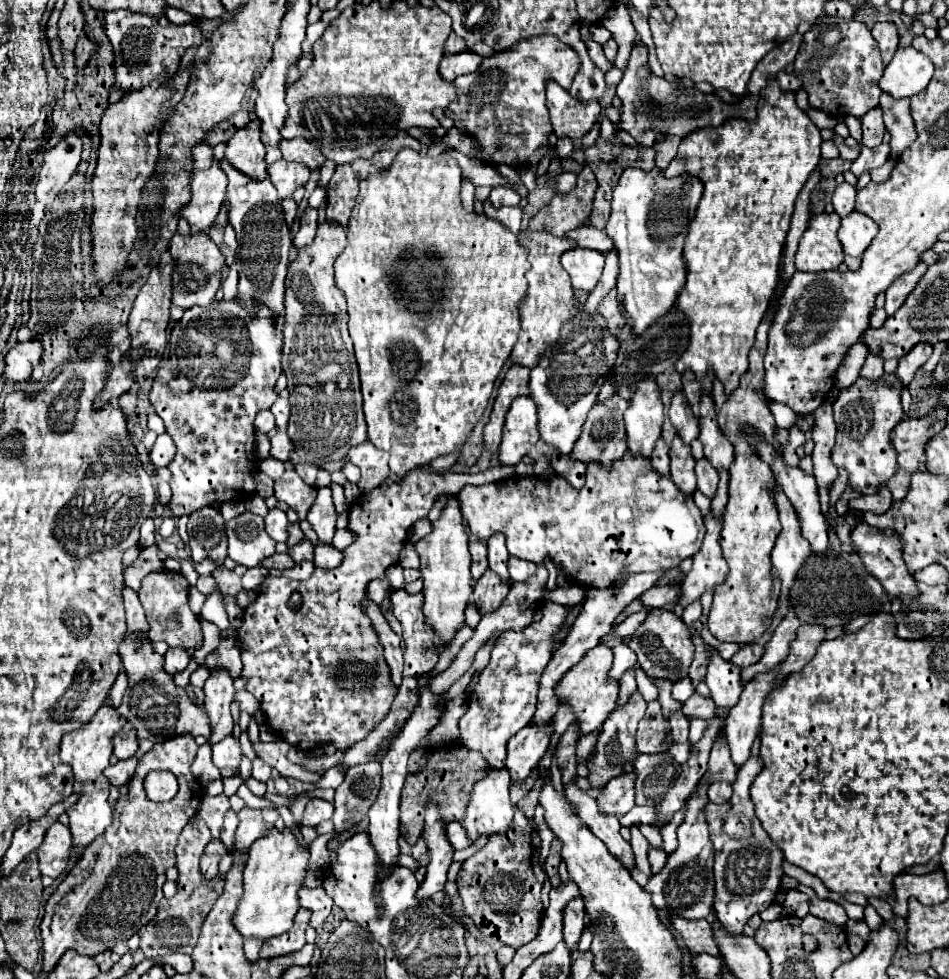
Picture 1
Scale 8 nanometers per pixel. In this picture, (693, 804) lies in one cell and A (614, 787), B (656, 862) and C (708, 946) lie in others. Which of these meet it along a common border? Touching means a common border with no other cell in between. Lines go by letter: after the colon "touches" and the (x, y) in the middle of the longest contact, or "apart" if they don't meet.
A: apart
B: touches (662, 867)
C: touches (689, 918)

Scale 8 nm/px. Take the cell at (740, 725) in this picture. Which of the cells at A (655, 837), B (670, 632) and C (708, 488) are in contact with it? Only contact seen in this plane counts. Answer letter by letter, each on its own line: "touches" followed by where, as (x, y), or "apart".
A: apart
B: apart
C: apart

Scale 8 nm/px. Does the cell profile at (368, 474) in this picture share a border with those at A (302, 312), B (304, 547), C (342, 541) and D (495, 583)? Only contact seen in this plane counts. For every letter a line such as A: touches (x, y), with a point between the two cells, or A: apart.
A: touches (353, 446)
B: apart
C: apart
D: apart

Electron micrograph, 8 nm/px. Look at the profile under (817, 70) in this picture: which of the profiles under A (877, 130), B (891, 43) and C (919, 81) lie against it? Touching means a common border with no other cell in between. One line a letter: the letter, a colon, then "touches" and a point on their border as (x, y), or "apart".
A: touches (868, 110)
B: touches (877, 47)
C: touches (880, 78)

